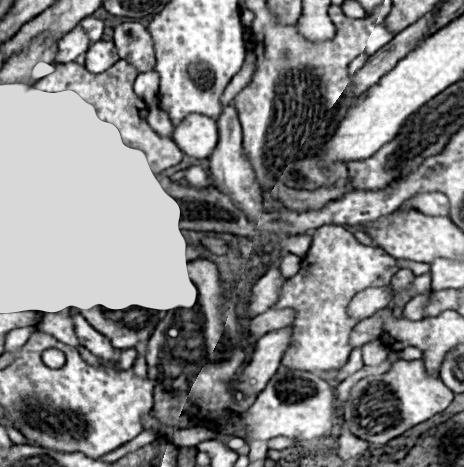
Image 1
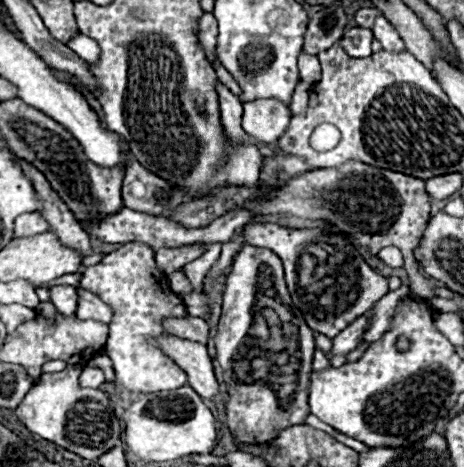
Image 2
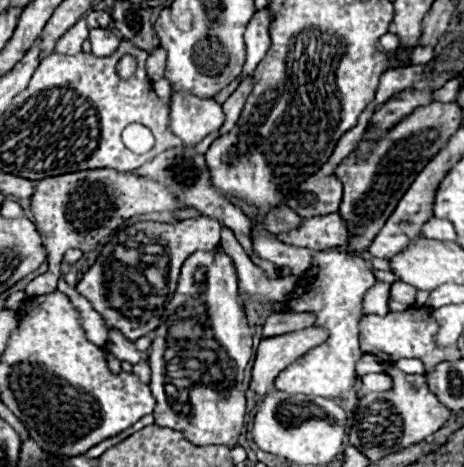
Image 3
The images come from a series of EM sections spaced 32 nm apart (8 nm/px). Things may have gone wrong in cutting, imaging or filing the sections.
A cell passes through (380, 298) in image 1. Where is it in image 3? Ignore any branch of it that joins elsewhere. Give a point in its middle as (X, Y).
(375, 303)

